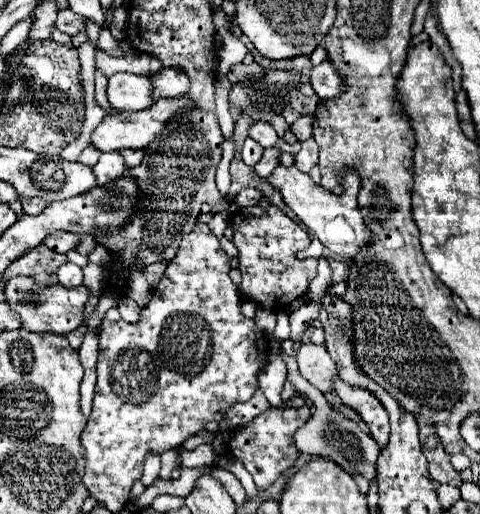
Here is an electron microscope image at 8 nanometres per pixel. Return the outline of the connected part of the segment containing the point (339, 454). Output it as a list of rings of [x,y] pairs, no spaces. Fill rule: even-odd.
[[[294,369],[294,373],[288,373],[288,377],[304,397],[310,397],[314,401],[314,409],[316,409],[314,417],[308,419],[294,435],[294,443],[296,443],[298,451],[308,453],[308,455],[330,457],[334,463],[338,463],[348,473],[360,473],[368,481],[376,481],[376,457],[380,455],[380,449],[376,449],[376,441],[372,441],[372,437],[368,437],[368,433],[364,433],[358,427],[358,423],[336,413],[332,409],[332,405],[324,399],[324,395],[318,389],[314,389],[312,385],[308,385],[308,381],[304,381],[304,377],[300,377],[298,369]],[[336,429],[348,429],[348,433],[338,433]]]

